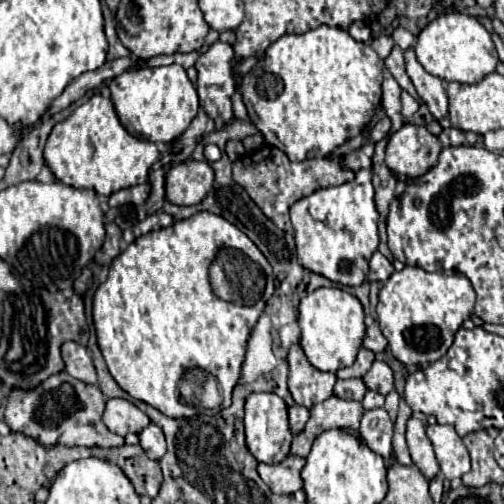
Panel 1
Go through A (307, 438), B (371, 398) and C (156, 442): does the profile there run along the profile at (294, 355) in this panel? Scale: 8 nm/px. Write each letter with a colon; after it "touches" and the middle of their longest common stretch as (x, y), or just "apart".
A: touches (320, 401)
B: apart
C: apart

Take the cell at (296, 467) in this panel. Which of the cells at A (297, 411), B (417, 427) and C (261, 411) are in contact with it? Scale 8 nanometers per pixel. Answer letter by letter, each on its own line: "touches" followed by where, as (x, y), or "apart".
A: apart
B: apart
C: touches (274, 463)

